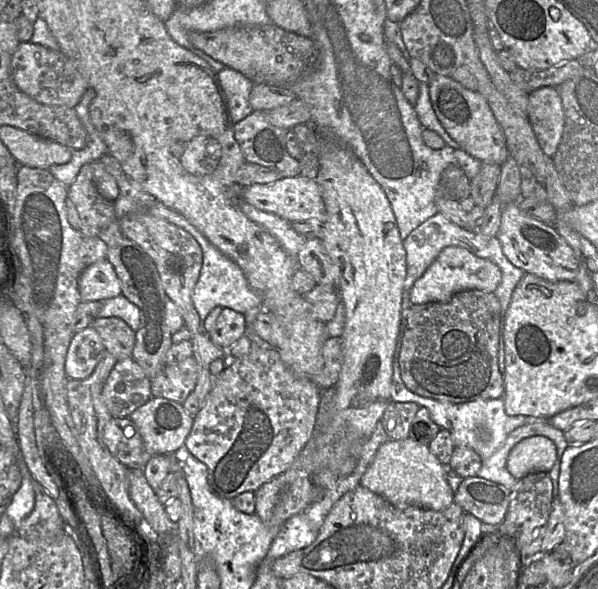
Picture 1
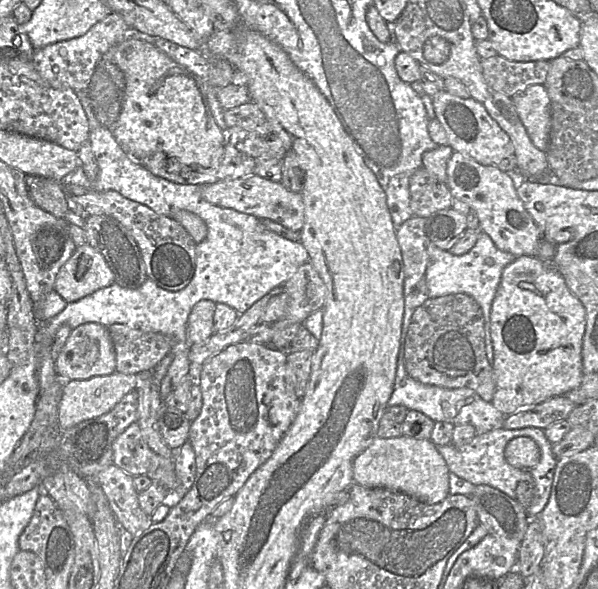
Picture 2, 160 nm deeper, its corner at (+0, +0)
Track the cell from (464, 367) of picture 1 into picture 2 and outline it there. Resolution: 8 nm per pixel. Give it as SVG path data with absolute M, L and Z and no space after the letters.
M467 294L429 299L415 310L406 336L404 363L407 373L423 384L470 388L489 402L494 397L494 372L485 349L483 311Z

